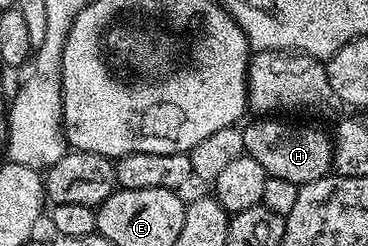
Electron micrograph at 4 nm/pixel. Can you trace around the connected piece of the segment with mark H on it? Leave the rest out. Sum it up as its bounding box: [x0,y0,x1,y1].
[243,117,332,185]

